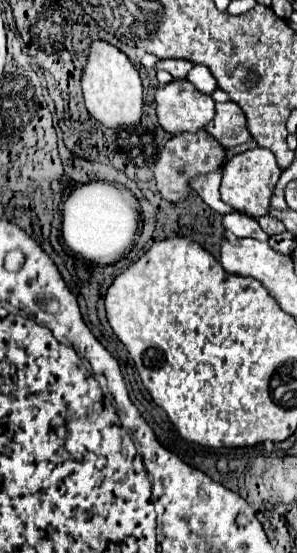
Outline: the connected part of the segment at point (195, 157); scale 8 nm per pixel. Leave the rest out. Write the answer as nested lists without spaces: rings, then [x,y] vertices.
[[[205,130],[195,132],[195,134],[177,134],[177,136],[173,136],[165,144],[165,148],[159,154],[159,160],[155,164],[157,190],[169,202],[179,202],[179,200],[187,198],[187,194],[191,192],[191,188],[187,184],[189,178],[199,176],[199,174],[209,174],[209,172],[221,168],[223,166],[223,154],[225,154],[225,148],[221,148],[221,144],[213,142],[213,138]]]

